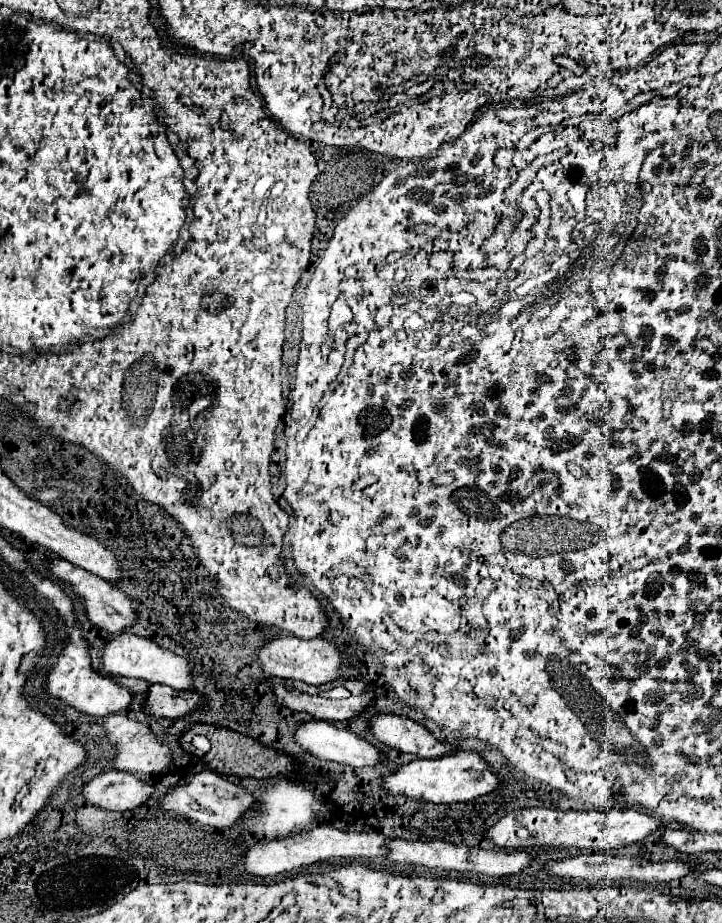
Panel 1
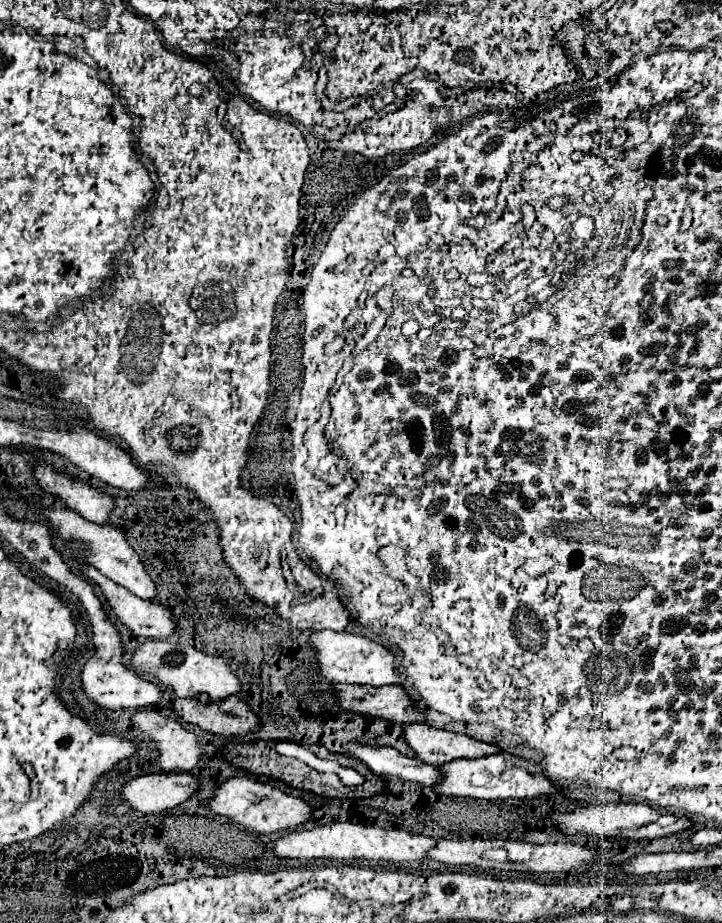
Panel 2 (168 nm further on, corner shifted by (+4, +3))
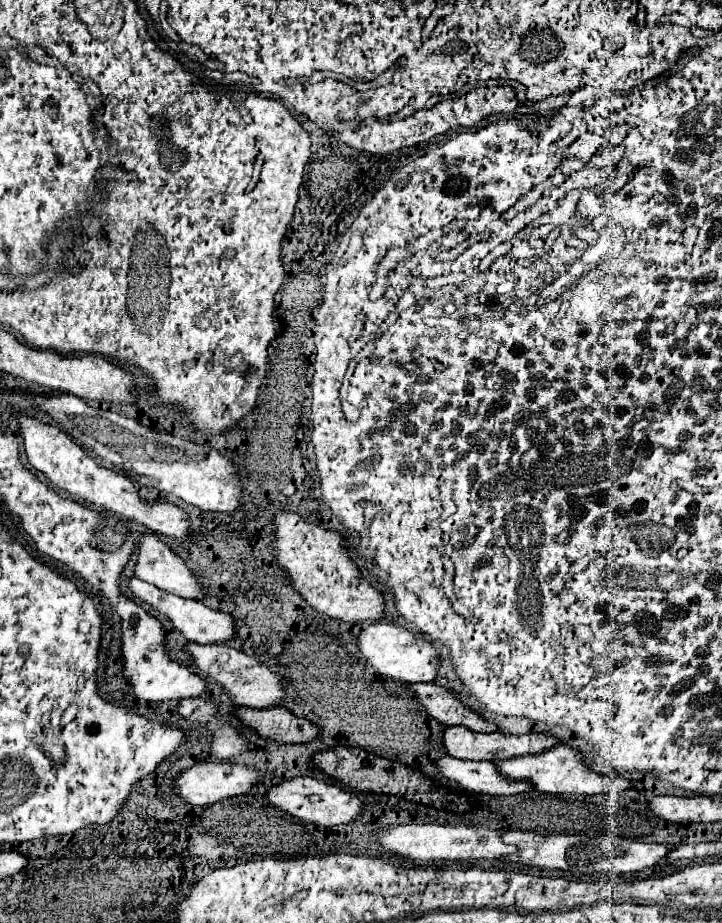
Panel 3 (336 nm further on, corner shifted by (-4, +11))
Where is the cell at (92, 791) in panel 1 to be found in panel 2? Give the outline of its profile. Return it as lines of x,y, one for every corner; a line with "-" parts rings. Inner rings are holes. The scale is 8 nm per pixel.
161,772
145,774
123,784
121,794
127,802
131,802
131,808
147,814
181,806
199,788
199,778
189,772

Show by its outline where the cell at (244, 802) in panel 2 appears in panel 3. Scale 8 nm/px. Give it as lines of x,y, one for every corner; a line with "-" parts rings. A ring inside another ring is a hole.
299,776
299,778
291,778
291,780
285,780
281,784
275,784
267,790
265,794
265,800
285,812
285,814
291,814
299,820
305,820
305,822
313,822
313,824
319,824
319,826
339,826
339,824
349,824
353,822
359,812
361,812
361,800
357,796
353,796
351,792
345,792
337,786
329,786
317,778
311,778
311,776

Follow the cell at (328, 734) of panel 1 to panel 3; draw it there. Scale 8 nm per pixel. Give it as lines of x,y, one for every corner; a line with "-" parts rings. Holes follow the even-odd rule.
441,756
435,764
443,778
455,780
461,788
469,792
509,796
531,790
529,784
513,784
513,780
501,780
501,774
497,772
493,762
457,760
453,756

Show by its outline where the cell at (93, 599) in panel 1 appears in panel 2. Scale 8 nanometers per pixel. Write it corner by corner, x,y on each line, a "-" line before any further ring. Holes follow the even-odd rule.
81,566
81,570
83,570
83,576
85,576
87,580
93,580
93,582
103,590
103,594
105,594
105,598
107,598
111,610
117,614
117,620
119,620
121,624
125,624
129,630
133,630
137,636
141,636
141,638
165,640
165,638
169,638
171,634
177,632
177,624
175,624
173,612
171,612
169,608
165,608
165,606
161,606
161,604
155,604
155,602
151,602
151,600
143,600
143,598
135,596
135,594
129,592
127,588
123,588
123,586
115,584
113,580
109,580
107,576
103,576
103,574
101,574
97,568
93,568
93,566

